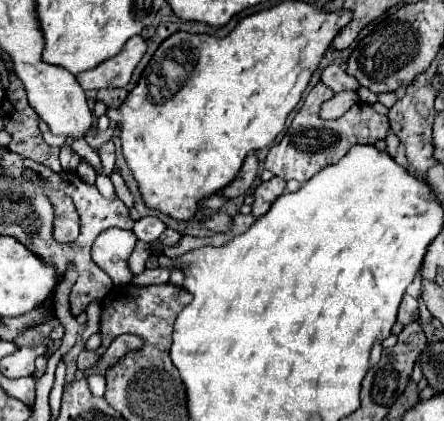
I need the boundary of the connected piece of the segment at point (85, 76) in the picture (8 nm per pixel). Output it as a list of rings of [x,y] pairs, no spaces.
[[[136,35],[126,43],[126,47],[114,59],[108,59],[106,63],[98,65],[92,71],[84,71],[76,79],[84,91],[92,91],[92,89],[98,91],[106,87],[126,87],[134,67],[140,63],[144,53],[146,53],[146,41],[140,35]]]

